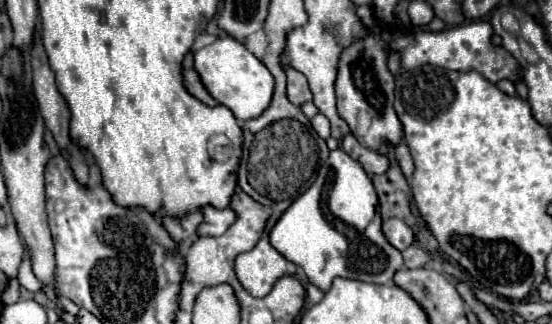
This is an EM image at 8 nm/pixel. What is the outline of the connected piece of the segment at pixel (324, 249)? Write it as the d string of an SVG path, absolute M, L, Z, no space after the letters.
M341 148L329 152L315 182L281 214L271 230L271 246L289 262L301 266L309 282L323 292L329 290L335 276L387 284L403 268L401 252L381 232L377 194L371 178Z

